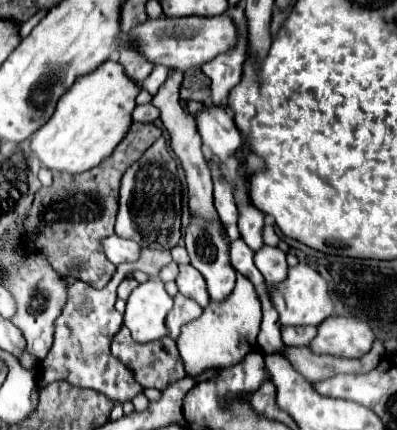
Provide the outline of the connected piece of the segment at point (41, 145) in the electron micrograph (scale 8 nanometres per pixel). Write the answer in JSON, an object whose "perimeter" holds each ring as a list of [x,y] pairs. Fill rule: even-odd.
{"perimeter":[[[112,59],[104,61],[92,73],[86,73],[86,75],[78,77],[76,83],[60,97],[54,115],[30,139],[32,151],[40,159],[42,167],[44,169],[50,169],[50,171],[66,171],[66,173],[72,173],[74,175],[74,173],[90,171],[104,157],[110,157],[112,151],[114,151],[114,147],[122,141],[124,133],[128,131],[130,113],[136,107],[134,99],[136,99],[138,91],[140,91],[140,87],[136,83],[128,81],[128,77],[124,77],[124,69],[120,69],[120,63],[116,63]]]}

